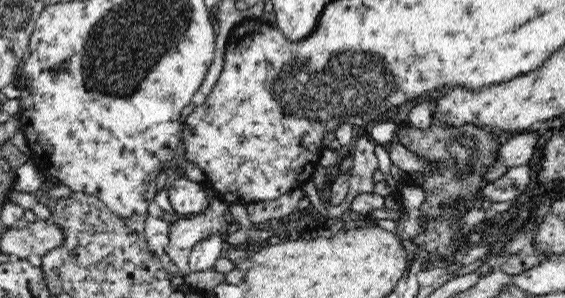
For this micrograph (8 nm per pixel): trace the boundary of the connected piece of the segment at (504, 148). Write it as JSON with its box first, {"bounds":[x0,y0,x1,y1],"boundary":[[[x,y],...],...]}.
{"bounds":[495,134,537,169],"boundary":[[[513,134],[509,142],[501,142],[495,152],[495,162],[501,162],[507,169],[527,165],[535,154],[537,136],[535,134]]]}

